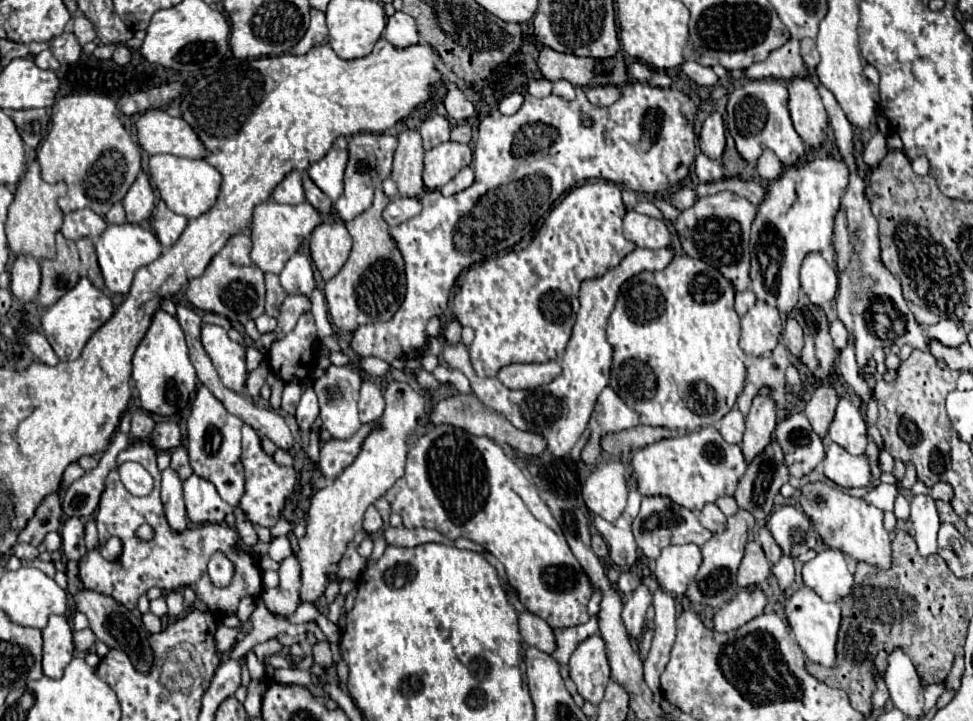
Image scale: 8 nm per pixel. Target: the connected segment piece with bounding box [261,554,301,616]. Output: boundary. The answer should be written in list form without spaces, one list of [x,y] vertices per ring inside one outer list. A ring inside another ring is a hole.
[[[291,554],[281,562],[279,568],[279,586],[263,588],[263,602],[269,612],[279,616],[289,616],[299,606],[299,588],[301,588],[301,568],[297,558]]]

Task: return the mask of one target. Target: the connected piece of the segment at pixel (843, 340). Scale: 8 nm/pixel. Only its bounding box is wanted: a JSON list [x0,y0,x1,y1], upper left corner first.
[829,320,847,350]

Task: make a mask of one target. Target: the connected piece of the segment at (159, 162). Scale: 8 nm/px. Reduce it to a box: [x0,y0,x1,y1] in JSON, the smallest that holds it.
[149,154,221,218]

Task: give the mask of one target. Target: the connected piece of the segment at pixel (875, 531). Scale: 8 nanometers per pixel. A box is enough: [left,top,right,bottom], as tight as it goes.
[799,482,891,570]

